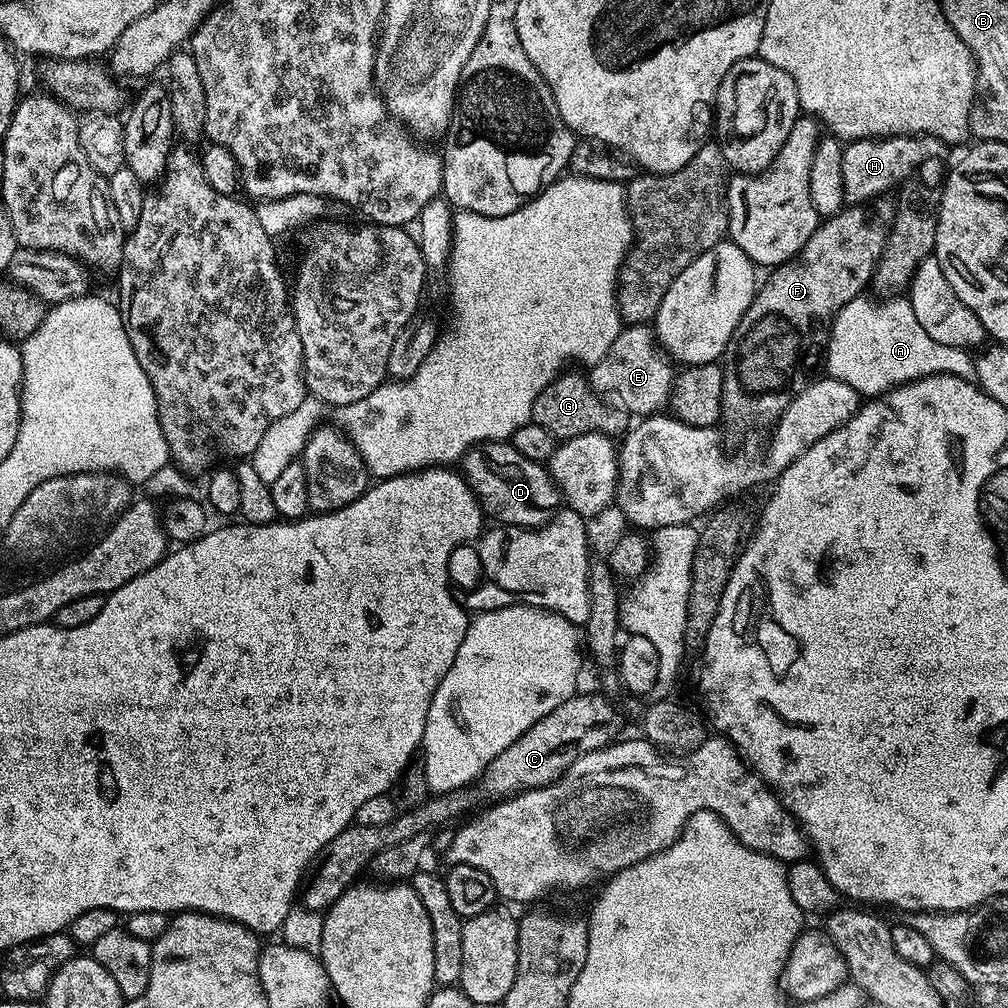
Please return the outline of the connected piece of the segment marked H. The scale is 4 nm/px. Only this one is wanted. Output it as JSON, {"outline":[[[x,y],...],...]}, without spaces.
{"outline":[[[890,136],[871,140],[853,140],[842,154],[842,182],[845,201],[860,206],[888,194],[892,187],[903,185],[915,168],[927,160],[936,160],[946,152],[946,145],[933,136]]]}

